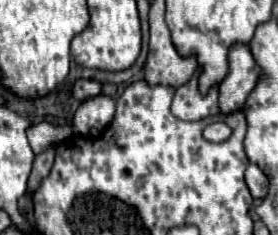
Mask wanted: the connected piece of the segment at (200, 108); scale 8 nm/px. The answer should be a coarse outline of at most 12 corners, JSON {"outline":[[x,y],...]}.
{"outline":[[197,76],[175,90],[171,112],[201,120],[219,112],[217,86],[205,96]]}

